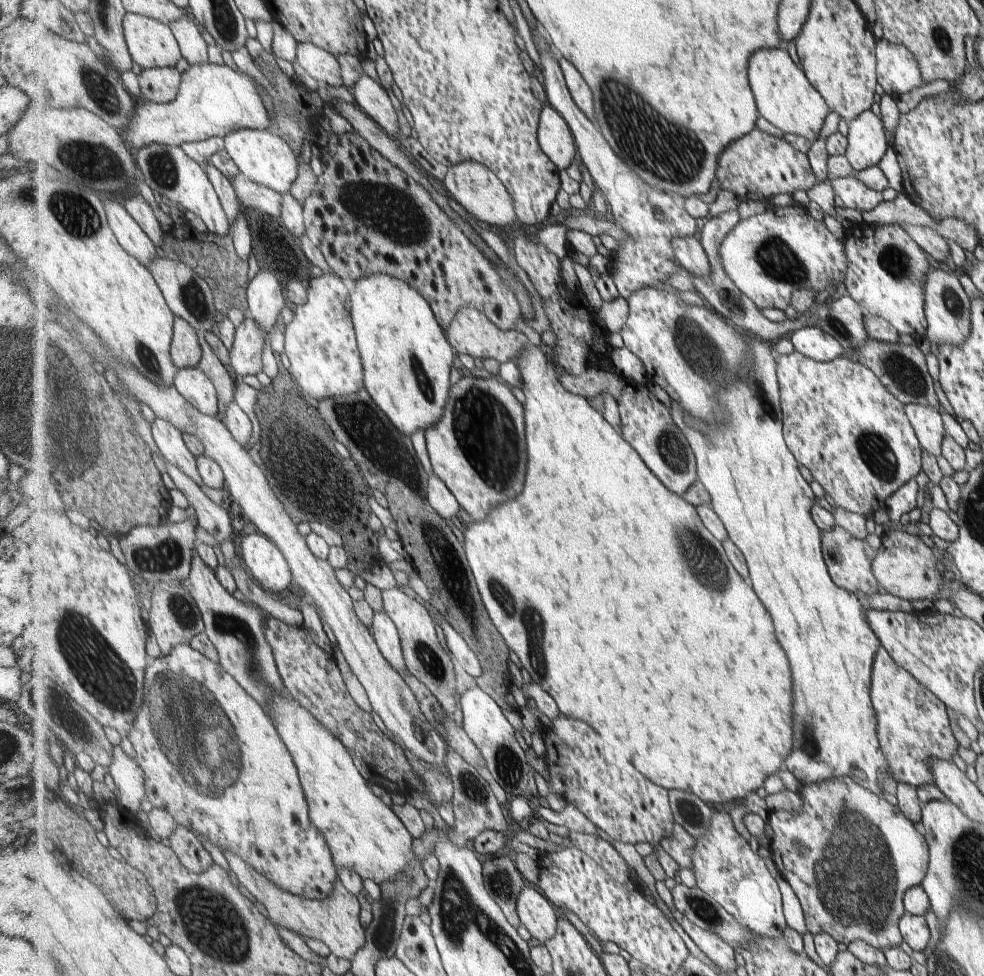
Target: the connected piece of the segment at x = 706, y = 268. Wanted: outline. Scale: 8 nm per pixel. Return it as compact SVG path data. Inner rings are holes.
M693 236L687 238L673 238L675 254L686 270L699 278L709 278L713 274L711 260L707 258L701 242Z

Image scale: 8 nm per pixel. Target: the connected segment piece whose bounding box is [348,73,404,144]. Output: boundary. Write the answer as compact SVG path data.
M362 73L359 80L348 88L352 92L355 103L380 124L391 137L404 143L403 136L399 135L399 116L395 106L387 95L385 88L366 73Z

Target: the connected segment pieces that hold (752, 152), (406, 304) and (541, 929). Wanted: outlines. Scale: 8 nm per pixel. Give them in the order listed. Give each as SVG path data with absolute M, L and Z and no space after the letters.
M756 128L730 144L719 160L717 181L718 193L731 190L739 200L760 200L777 194L795 194L797 190L809 190L819 181L807 161L807 154L797 150L784 138L768 134L764 128Z
M371 274L359 282L350 283L351 318L355 324L359 348L361 348L364 382L367 392L377 402L377 406L389 416L389 420L405 434L410 436L417 431L424 433L437 426L447 406L451 392L451 367L456 351L451 346L443 327L439 324L434 310L413 285L393 278L389 274Z
M528 884L521 892L518 913L523 926L543 945L559 930L559 911L533 884Z

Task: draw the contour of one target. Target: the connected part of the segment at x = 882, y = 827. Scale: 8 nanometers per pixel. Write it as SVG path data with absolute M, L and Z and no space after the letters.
M835 776L803 787L803 812L772 811L768 824L772 828L771 858L781 877L798 897L807 930L813 936L830 934L845 945L864 940L881 952L899 947L903 941L898 929L898 920L904 913L903 893L919 885L929 868L930 854L920 828L882 796L877 796L851 778Z

